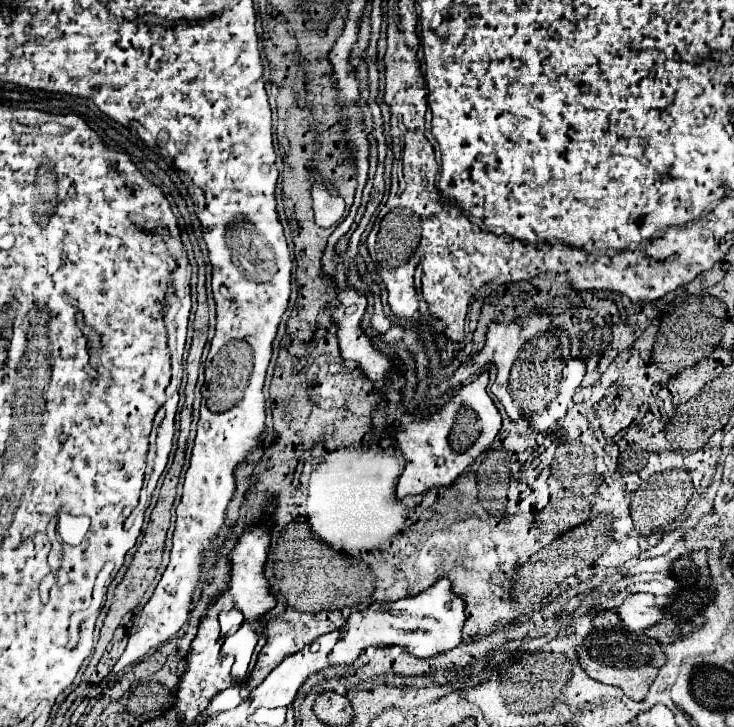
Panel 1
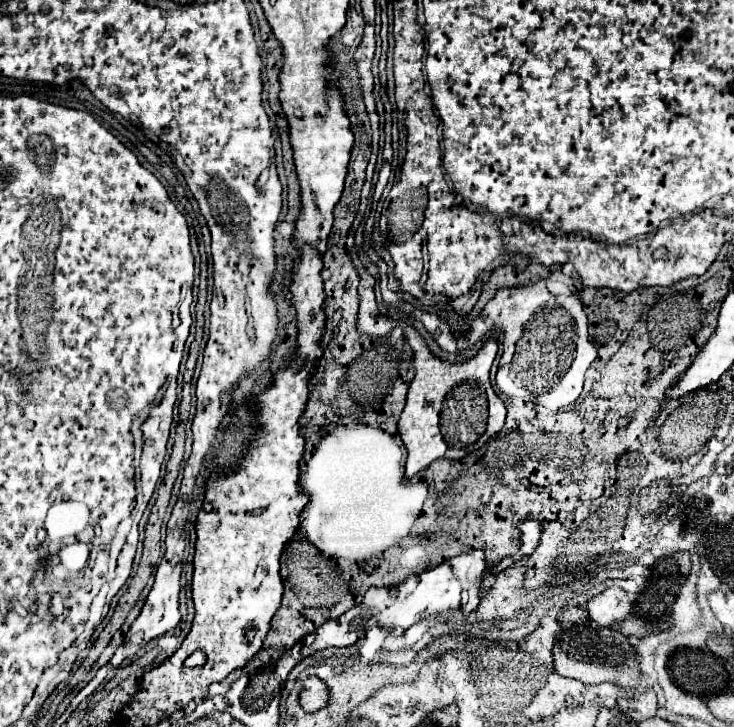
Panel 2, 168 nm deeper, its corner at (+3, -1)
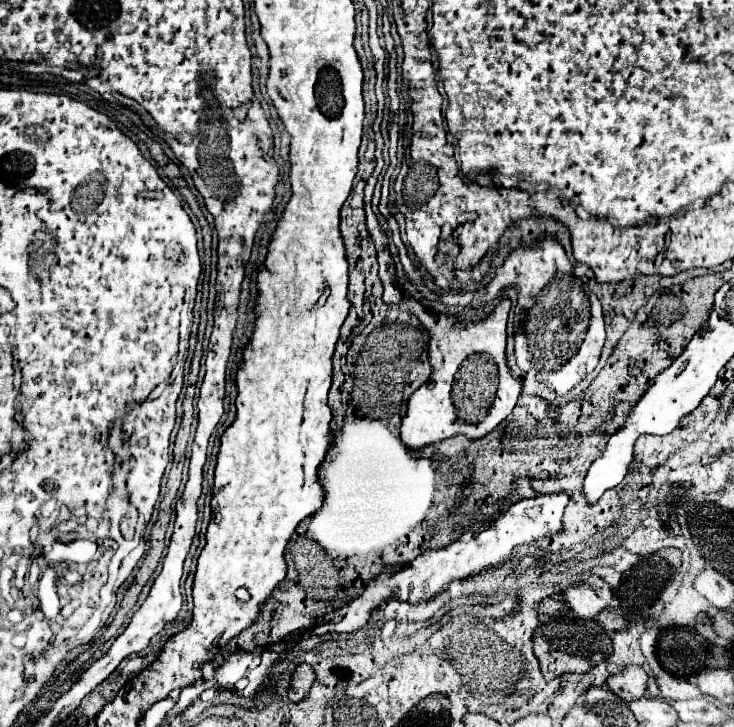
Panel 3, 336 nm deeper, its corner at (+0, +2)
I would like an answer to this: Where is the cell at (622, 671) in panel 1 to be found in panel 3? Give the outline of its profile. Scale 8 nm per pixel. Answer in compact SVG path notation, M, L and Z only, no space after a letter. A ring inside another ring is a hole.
M566 612L560 616L542 616L540 622L542 624L534 634L534 652L546 680L554 680L566 672L590 672L598 662L608 660L608 654L612 652L612 640L596 620L584 620Z

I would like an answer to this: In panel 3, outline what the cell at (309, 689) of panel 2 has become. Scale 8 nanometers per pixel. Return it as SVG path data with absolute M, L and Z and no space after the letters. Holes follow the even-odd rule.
M300 664L292 676L292 684L288 690L288 698L292 702L300 702L302 698L306 698L306 694L310 692L312 684L316 680L316 672L312 670L312 666L308 664Z

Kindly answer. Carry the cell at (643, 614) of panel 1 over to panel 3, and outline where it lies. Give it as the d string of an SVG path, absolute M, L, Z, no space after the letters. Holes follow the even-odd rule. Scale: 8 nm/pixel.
M590 576L586 584L568 588L564 592L564 598L570 604L570 610L576 612L580 618L596 618L610 606L610 602L614 600L614 592L602 578Z

